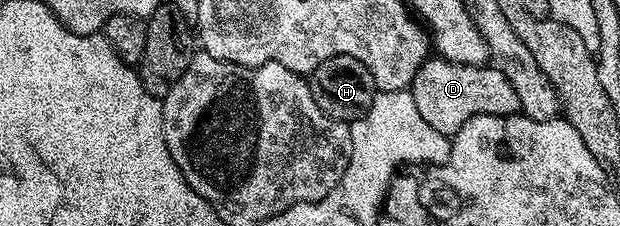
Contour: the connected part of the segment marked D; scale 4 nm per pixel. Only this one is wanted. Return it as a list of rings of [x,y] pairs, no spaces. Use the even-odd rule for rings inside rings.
[[[428,58],[416,70],[414,81],[409,89],[412,98],[416,98],[416,110],[440,134],[453,137],[455,132],[468,122],[468,118],[480,114],[496,114],[497,116],[513,116],[519,111],[516,90],[512,90],[512,82],[500,74],[492,66],[480,64],[454,64],[451,60]]]

